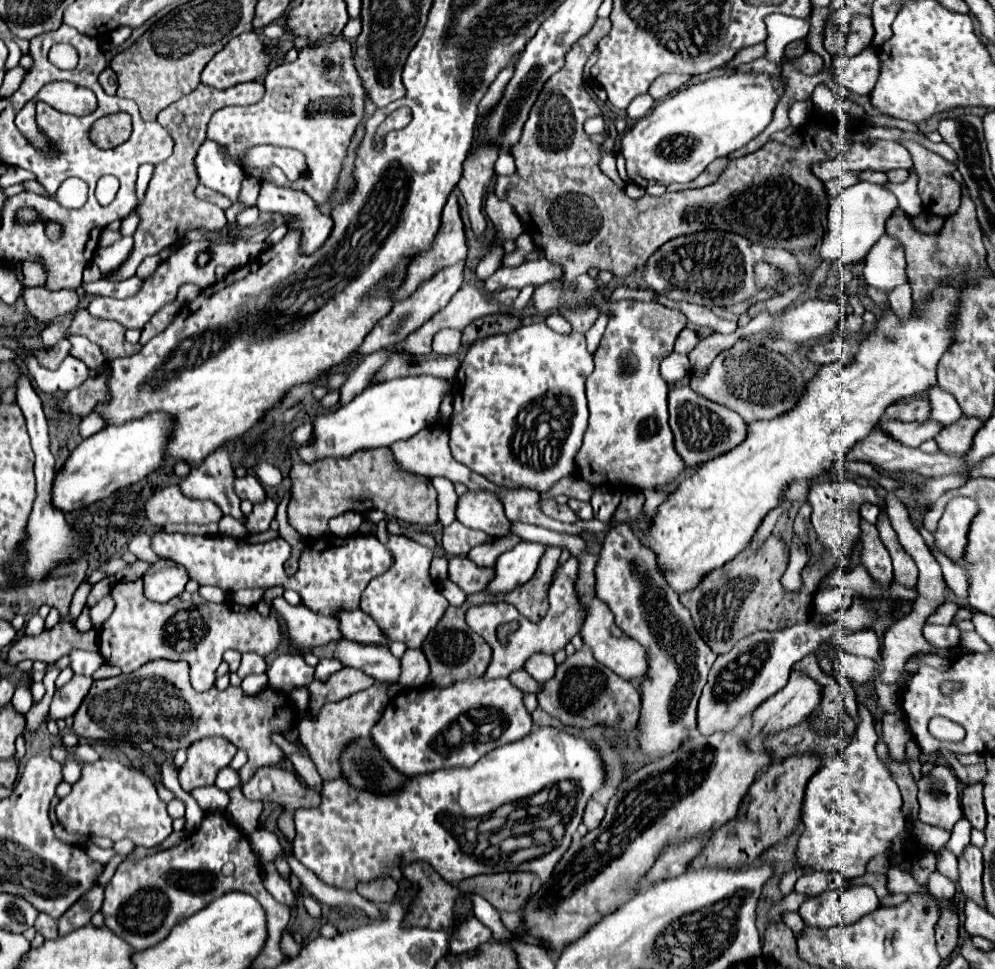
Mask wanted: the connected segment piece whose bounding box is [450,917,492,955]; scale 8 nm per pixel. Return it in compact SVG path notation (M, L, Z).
M476 917L468 919L468 923L464 923L464 927L460 927L460 931L456 931L456 939L452 939L450 943L450 951L452 953L468 953L468 951L476 951L480 945L492 941L492 933L486 925L482 925Z

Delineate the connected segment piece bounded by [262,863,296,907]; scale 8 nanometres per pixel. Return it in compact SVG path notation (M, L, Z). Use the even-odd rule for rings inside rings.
M268 863L268 865L262 867L262 877L264 877L264 887L266 887L266 891L268 891L276 901L280 901L280 903L284 903L284 905L288 905L288 907L292 907L292 905L296 903L294 891L290 889L288 879L284 879L284 877L276 871L274 863Z

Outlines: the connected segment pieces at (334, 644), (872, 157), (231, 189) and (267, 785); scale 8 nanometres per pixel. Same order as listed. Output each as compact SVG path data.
M336 639L322 647L310 649L316 657L338 659L344 667L362 669L374 681L392 681L400 677L400 661L384 645L364 645L350 639Z
M874 141L870 145L848 143L848 147L844 149L844 153L840 153L840 157L824 163L812 163L812 171L822 183L836 179L838 175L848 171L866 171L866 169L890 171L898 167L902 169L912 167L912 157L904 145L886 141Z
M206 139L196 157L196 169L200 175L200 183L226 195L236 203L236 195L240 191L240 183L246 177L242 167L232 159L226 159L226 151L220 143Z
M260 767L254 777L244 783L242 793L252 801L274 801L284 807L278 827L286 835L288 843L294 841L294 811L300 807L320 805L320 795L302 785L292 771L282 767Z

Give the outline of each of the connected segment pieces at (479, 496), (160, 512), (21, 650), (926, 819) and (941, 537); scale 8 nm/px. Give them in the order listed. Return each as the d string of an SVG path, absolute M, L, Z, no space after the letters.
M468 491L458 499L456 519L470 527L484 531L486 535L498 537L510 533L510 523L504 517L504 509L500 507L500 501L496 495L488 495L488 491Z
M170 485L170 487L156 491L146 501L146 517L158 527L164 527L166 523L198 523L198 525L202 525L202 523L218 523L222 519L222 511L220 511L220 507L216 507L216 503L212 503L212 501L202 503L200 499L188 499L182 495L178 485Z
M60 621L52 631L42 631L38 637L22 635L8 653L8 663L16 665L24 659L38 659L44 663L54 663L68 655L72 649L98 651L96 631L80 633L74 625Z
M936 763L918 781L918 819L926 825L942 827L952 831L952 827L964 817L958 799L958 779L950 767Z
M956 497L948 503L940 523L938 523L938 531L934 533L936 537L936 545L938 549L952 557L958 559L964 551L964 543L968 537L968 523L974 519L978 507L974 499L964 499L964 497Z

